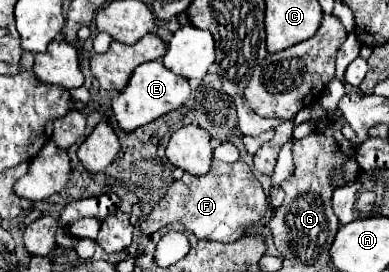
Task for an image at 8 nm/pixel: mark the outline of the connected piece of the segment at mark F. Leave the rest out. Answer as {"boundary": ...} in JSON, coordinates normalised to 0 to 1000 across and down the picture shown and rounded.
{"boundary":[[[563,588],[542,596],[542,625],[527,647],[486,647],[470,640],[460,662],[445,662],[424,721],[393,757],[383,794],[368,794],[357,809],[357,846],[378,868],[388,868],[388,846],[409,846],[414,831],[429,831],[440,816],[465,816],[476,838],[486,838],[512,882],[568,882],[568,890],[594,890],[614,882],[635,846],[645,846],[650,824],[661,824],[686,772],[686,721],[656,654],[656,632],[630,603],[630,596],[604,596],[604,603],[578,603]]]}

